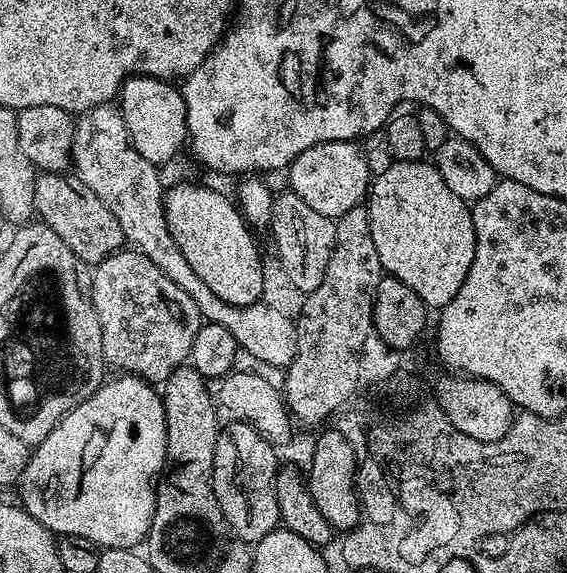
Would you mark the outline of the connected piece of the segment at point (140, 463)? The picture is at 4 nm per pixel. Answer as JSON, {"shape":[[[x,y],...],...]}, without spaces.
{"shape":[[[134,374],[115,376],[115,379],[104,381],[97,392],[93,392],[77,408],[73,408],[49,432],[47,437],[47,466],[43,466],[43,478],[39,478],[39,498],[31,498],[31,507],[39,514],[39,523],[56,536],[85,536],[85,540],[93,540],[100,548],[109,550],[130,550],[138,547],[146,539],[153,512],[155,511],[155,488],[164,473],[167,461],[167,424],[165,422],[165,407],[160,391],[150,382],[135,377]]]}

